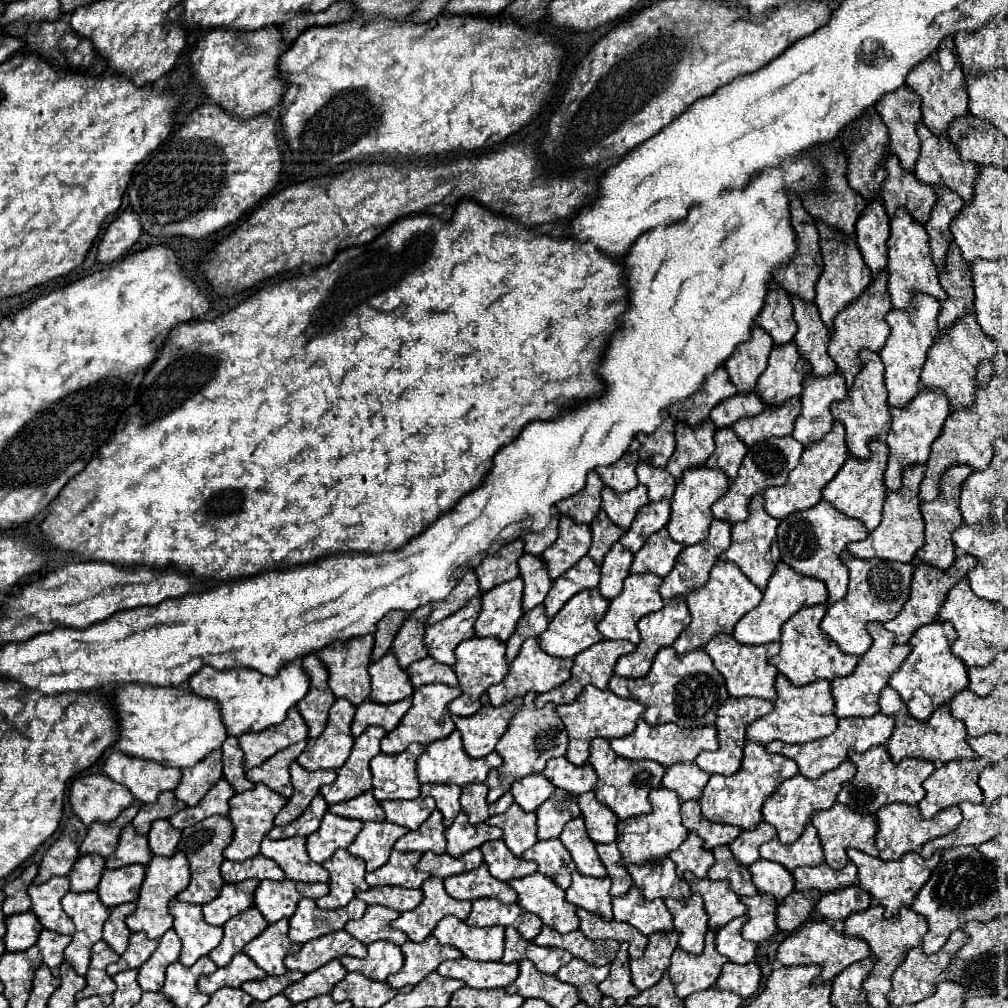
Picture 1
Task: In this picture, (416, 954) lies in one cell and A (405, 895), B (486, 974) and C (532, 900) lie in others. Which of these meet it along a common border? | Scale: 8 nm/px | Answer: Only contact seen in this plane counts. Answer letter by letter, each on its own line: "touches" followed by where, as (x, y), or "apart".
A: apart
B: touches (448, 960)
C: apart

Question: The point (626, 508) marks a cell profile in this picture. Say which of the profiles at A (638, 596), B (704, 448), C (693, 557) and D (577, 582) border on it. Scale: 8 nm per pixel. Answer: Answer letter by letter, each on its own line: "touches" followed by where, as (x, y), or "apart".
A: apart
B: apart
C: apart
D: apart

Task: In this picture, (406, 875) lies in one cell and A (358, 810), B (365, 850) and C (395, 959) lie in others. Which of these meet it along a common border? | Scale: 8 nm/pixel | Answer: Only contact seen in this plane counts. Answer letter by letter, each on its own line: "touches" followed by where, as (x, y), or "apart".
A: apart
B: touches (382, 866)
C: apart

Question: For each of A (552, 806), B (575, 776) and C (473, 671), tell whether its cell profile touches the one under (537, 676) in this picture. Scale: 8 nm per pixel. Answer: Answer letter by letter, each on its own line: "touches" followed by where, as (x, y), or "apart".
A: apart
B: apart
C: touches (500, 680)

